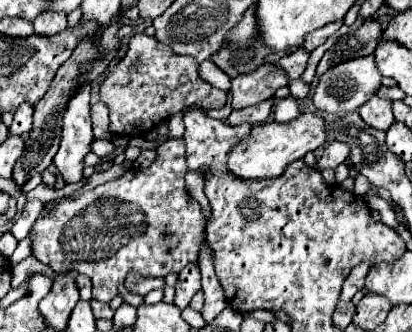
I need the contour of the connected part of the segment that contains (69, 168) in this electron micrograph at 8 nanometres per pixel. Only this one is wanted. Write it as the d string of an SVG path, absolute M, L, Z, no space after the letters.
M85 85L67 105L63 115L63 137L53 159L65 183L83 179L83 159L95 141L89 117L89 87Z

